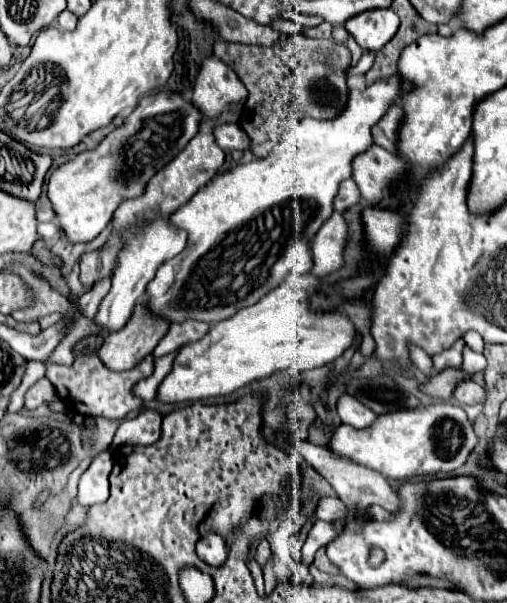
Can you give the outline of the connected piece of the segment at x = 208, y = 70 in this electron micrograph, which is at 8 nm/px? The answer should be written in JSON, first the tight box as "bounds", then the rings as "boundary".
{"bounds":[193,54,247,118],"boundary":[[[215,54],[205,56],[193,86],[193,104],[205,118],[219,116],[233,104],[243,104],[245,100],[247,90],[239,76]]]}

